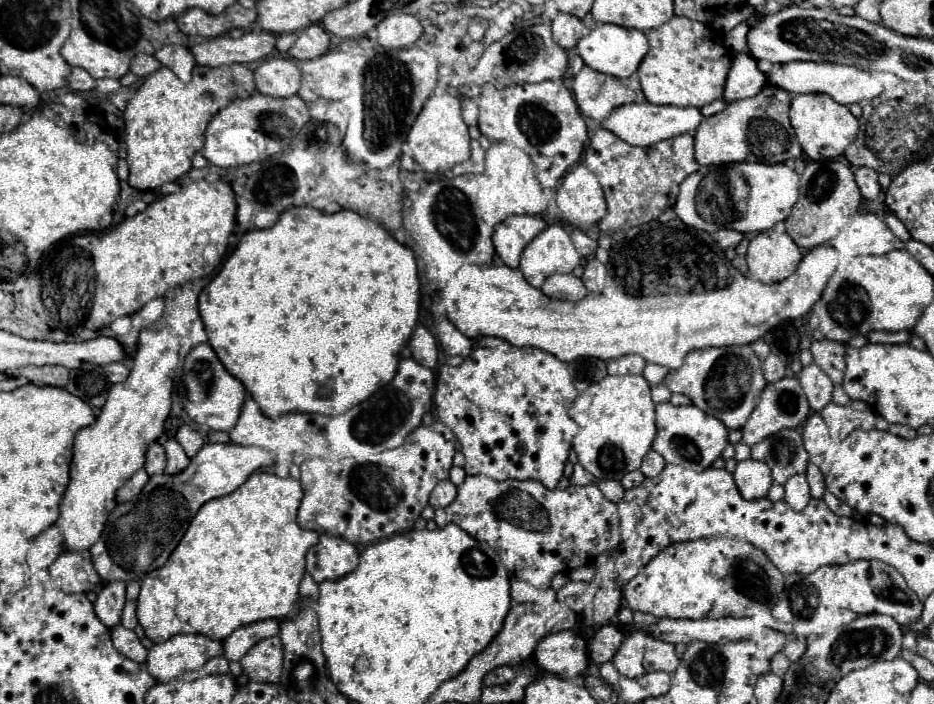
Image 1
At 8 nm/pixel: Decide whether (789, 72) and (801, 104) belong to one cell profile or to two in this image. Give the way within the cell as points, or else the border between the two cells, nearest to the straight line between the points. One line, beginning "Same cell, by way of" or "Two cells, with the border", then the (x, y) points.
Two cells, with the border (791, 94), (802, 94), (812, 91), (824, 92), (832, 97), (836, 103), (848, 106)

